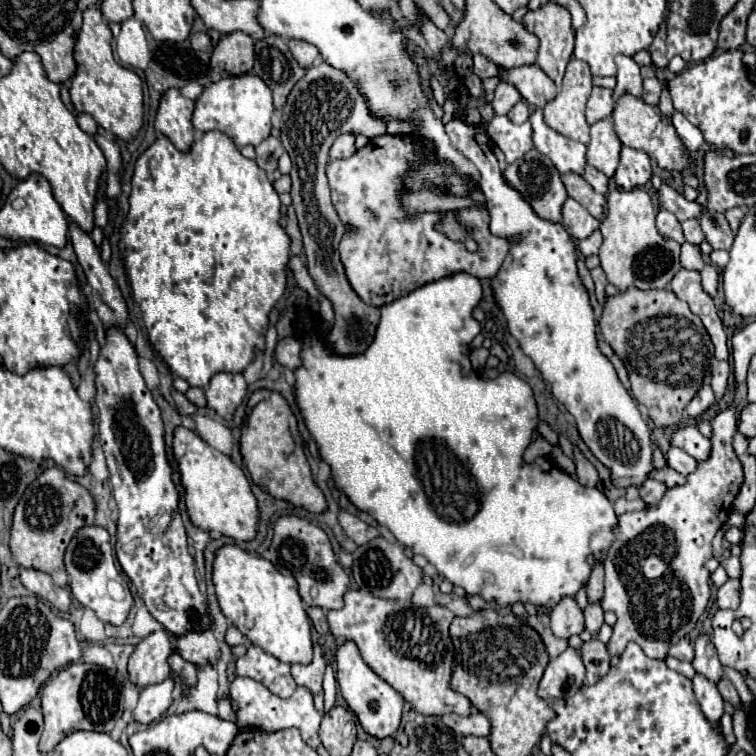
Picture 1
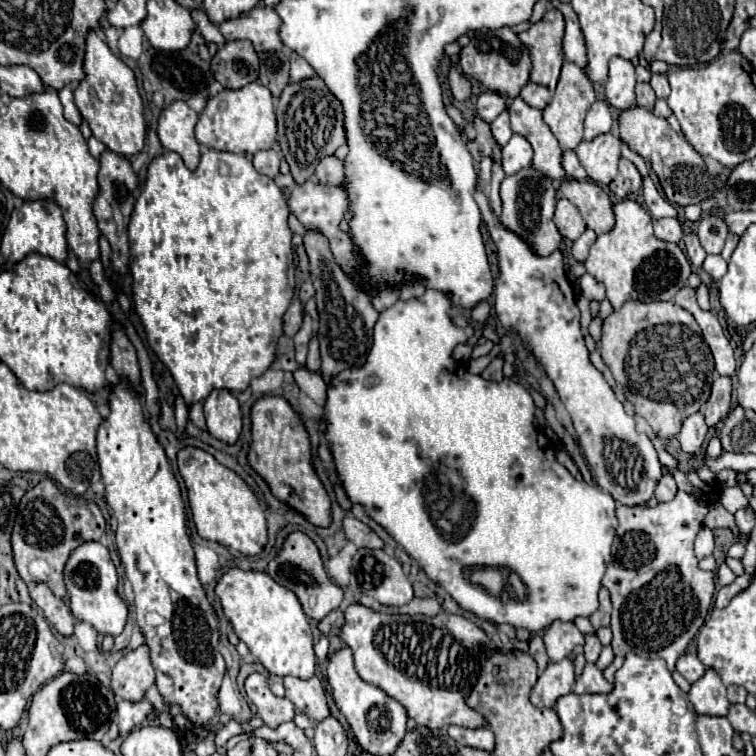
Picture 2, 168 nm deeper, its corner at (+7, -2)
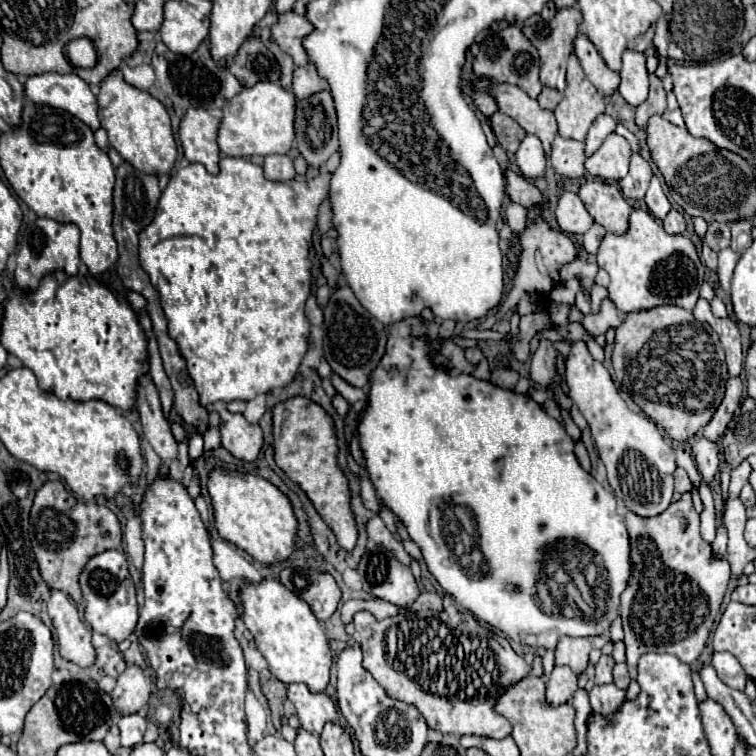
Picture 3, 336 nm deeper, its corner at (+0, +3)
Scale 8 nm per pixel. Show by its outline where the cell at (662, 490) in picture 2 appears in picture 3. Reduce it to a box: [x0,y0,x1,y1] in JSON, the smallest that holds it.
[673,467,691,493]

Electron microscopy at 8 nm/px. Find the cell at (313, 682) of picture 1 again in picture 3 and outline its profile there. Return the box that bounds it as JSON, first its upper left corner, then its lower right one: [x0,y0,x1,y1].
[287,683,339,735]

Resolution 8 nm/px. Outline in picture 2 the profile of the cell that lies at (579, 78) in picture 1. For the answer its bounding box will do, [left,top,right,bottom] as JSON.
[544,62,596,150]

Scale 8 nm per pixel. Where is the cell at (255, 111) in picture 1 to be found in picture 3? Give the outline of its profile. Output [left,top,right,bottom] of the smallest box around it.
[217,81,295,157]

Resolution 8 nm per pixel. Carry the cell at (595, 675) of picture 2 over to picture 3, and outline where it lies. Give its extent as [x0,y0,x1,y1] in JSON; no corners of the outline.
[589,683,625,715]

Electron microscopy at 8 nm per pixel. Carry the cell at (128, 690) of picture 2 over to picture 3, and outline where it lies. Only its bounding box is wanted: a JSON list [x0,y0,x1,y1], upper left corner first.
[111,665,151,715]

